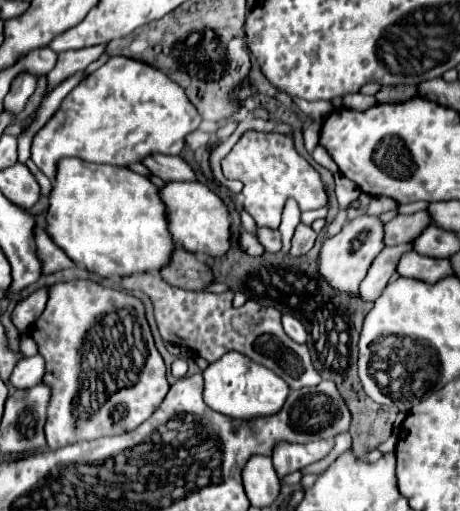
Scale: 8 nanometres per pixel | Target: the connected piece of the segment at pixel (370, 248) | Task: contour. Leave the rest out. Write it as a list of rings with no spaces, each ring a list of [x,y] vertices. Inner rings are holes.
[[[360,215],[352,221],[348,221],[342,231],[322,245],[320,251],[320,261],[318,261],[318,273],[322,279],[326,279],[334,289],[344,291],[344,293],[358,293],[358,285],[366,277],[374,257],[384,249],[382,245],[382,235],[384,235],[384,223],[376,215]]]

